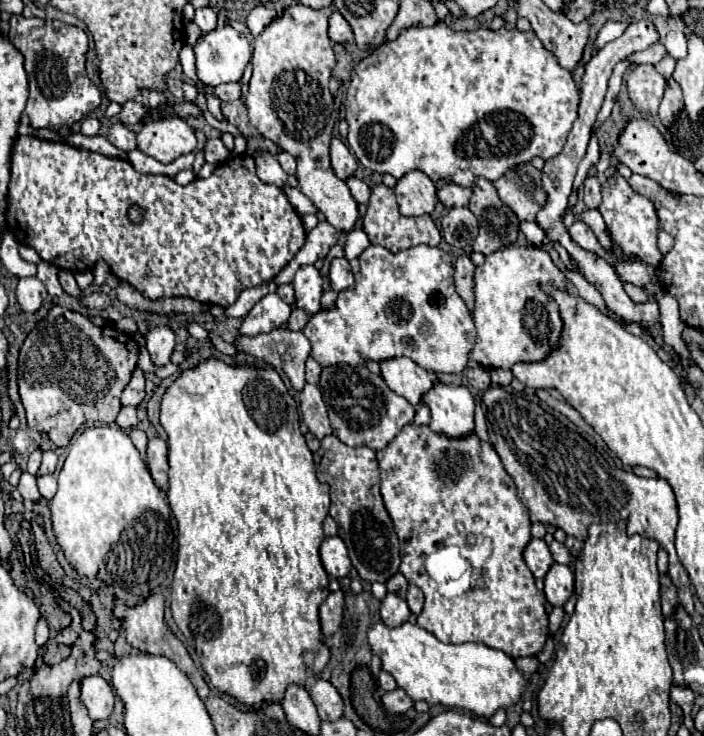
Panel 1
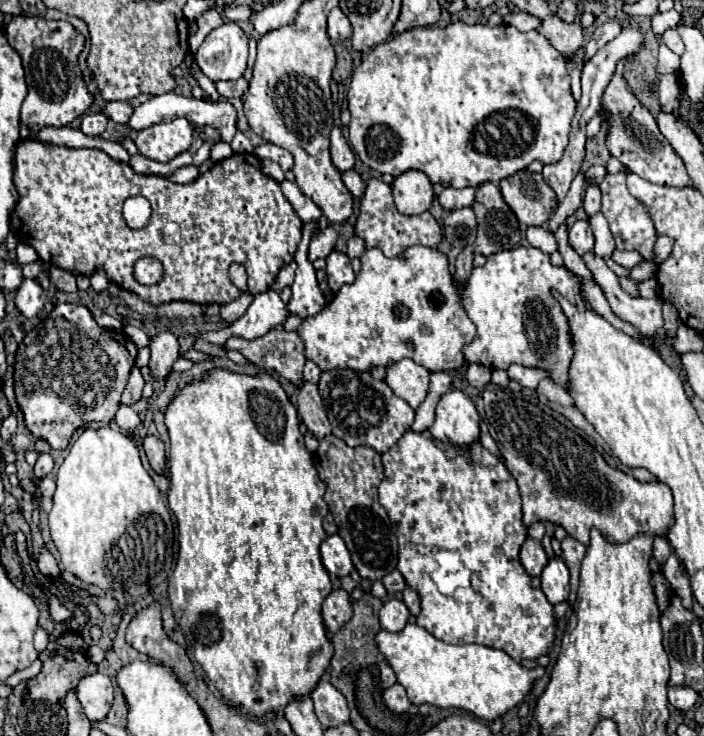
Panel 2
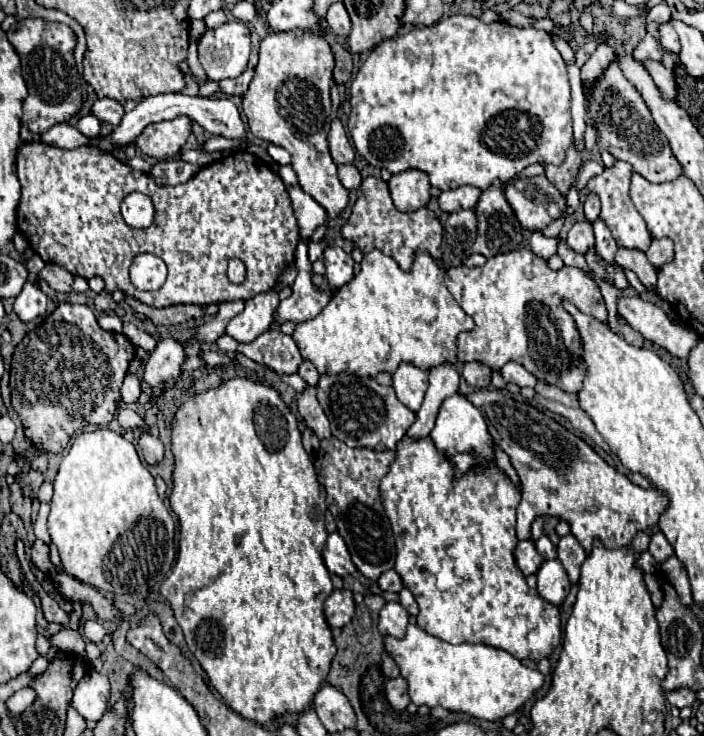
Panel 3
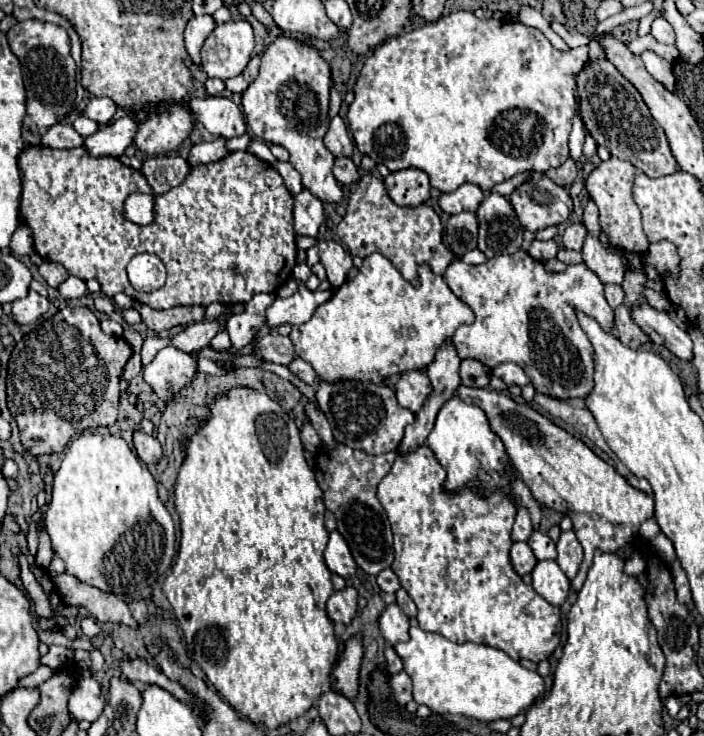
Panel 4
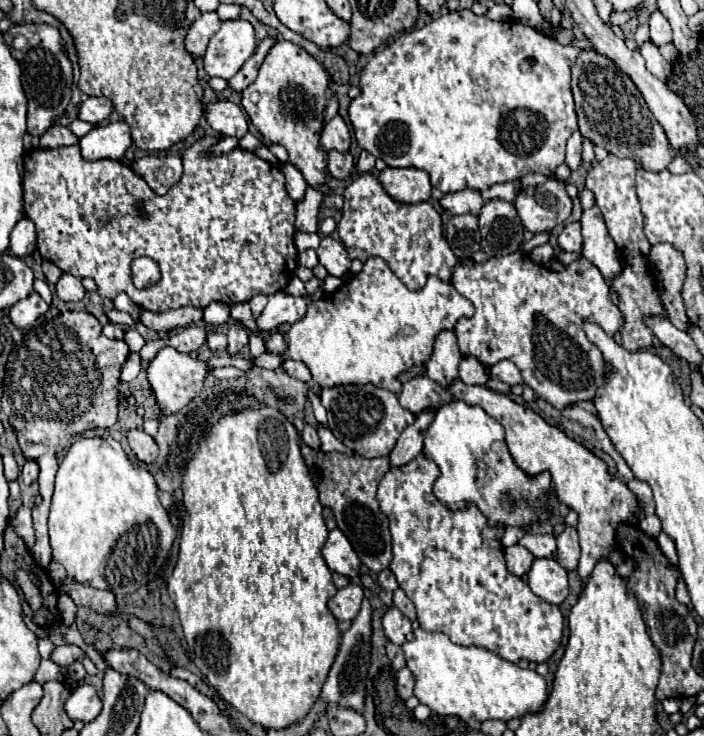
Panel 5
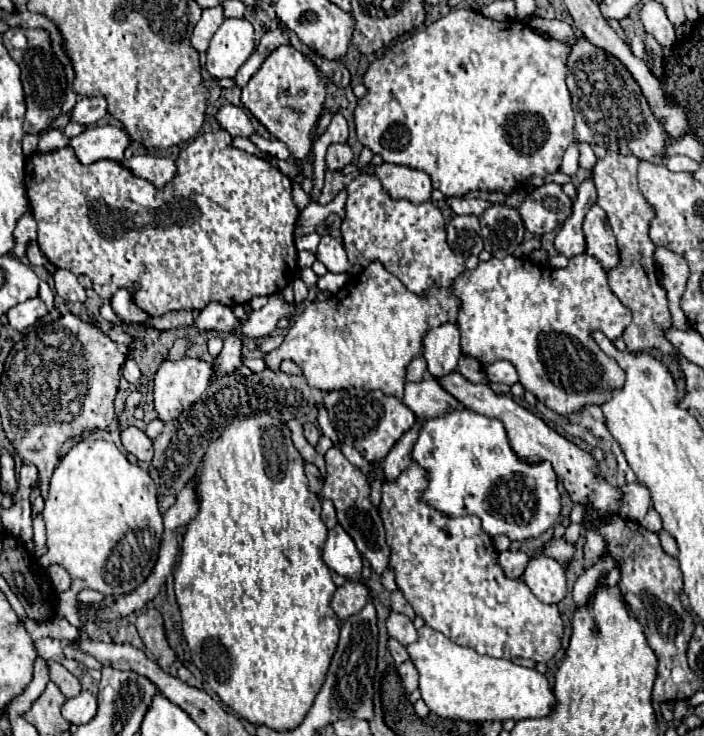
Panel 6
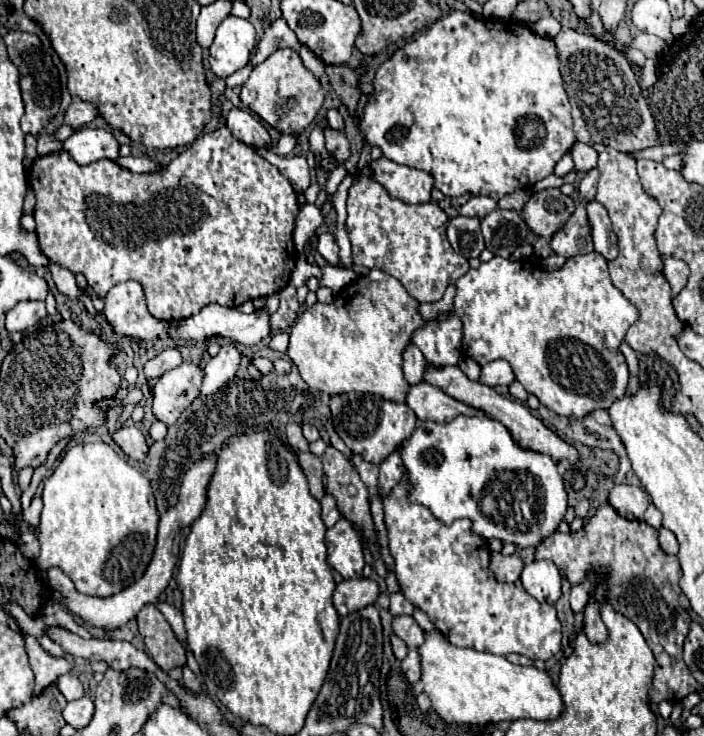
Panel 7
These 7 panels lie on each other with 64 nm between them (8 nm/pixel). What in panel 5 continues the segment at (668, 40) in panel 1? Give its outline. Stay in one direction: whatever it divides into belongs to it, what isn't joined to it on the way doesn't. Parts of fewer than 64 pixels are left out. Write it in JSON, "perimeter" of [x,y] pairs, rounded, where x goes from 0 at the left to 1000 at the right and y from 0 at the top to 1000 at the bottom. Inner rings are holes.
{"perimeter":[[[929,14],[929,16],[923,19],[920,35],[923,35],[923,54],[926,54],[932,63],[940,63],[940,60],[955,57],[955,38],[952,38],[949,27],[940,22],[938,14]]]}

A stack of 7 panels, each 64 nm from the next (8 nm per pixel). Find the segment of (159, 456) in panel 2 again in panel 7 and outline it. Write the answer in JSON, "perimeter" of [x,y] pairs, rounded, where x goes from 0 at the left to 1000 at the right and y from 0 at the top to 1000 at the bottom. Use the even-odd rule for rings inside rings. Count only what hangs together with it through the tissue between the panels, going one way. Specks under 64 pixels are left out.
{"perimeter":[[[182,579],[182,582],[170,582],[170,584],[159,587],[159,598],[173,609],[173,614],[182,622],[188,622],[193,628],[202,628],[210,617],[207,595],[193,579]]]}

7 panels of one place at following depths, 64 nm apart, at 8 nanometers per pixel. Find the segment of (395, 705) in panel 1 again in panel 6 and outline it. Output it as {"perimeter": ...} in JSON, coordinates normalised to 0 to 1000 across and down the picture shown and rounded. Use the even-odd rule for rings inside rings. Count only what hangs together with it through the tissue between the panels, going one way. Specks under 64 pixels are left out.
{"perimeter":[[[580,894],[574,902],[568,902],[565,916],[568,916],[571,929],[574,929],[574,935],[577,935],[580,943],[582,943],[588,935],[594,935],[594,913],[591,913],[591,905],[585,902],[582,894]]]}

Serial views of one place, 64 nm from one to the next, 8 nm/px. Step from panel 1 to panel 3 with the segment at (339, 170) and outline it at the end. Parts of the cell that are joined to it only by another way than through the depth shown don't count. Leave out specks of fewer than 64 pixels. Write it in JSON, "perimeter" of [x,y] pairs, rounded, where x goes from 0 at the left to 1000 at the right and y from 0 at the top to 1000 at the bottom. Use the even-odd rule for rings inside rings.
{"perimeter":[[[483,163],[472,166],[472,174],[466,179],[466,201],[469,201],[469,209],[472,209],[477,223],[491,223],[491,220],[503,217],[506,204],[500,201],[500,196],[494,190],[494,182],[491,182]]]}

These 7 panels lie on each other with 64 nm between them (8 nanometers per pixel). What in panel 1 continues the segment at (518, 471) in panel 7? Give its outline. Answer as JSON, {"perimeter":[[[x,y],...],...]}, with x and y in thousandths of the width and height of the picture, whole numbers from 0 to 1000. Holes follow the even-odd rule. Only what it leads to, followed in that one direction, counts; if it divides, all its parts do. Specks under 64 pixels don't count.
{"perimeter":[[[619,522],[602,535],[599,546],[611,552],[611,560],[614,560],[611,584],[614,587],[634,590],[636,595],[659,595],[673,587],[673,541],[662,524]]]}

